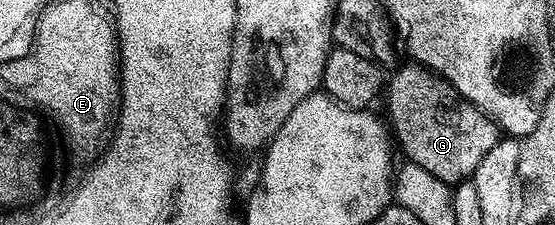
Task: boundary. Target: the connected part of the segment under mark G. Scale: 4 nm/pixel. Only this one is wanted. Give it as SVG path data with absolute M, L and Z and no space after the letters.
M418 63L406 64L400 64L385 85L386 120L397 145L399 140L403 148L402 156L417 163L417 167L425 167L429 175L437 175L437 179L452 187L474 178L481 159L485 159L501 140L499 126L476 105L459 96L459 92L442 77Z

